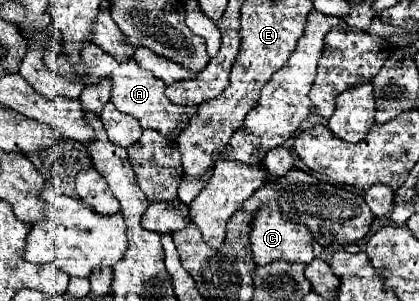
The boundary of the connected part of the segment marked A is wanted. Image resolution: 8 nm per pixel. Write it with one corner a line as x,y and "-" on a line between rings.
49,45
47,47
47,61
49,61
49,67
53,71
59,71
61,75
65,75
67,79
75,79
75,81
81,81
85,85
91,85
91,83
97,83
101,77
111,77
111,83
113,83
113,89
111,89
111,95
113,95
113,105
121,111
121,113
127,113
127,115
133,115
139,125
143,129
155,129
159,131
161,135
169,137
171,133
175,133
175,129
183,129
189,125
191,117
197,113
197,107
179,107
179,105
173,105
167,97
165,97
165,83
155,79
149,71
141,69
135,61
127,61
127,63
119,63
115,61
111,55
107,55
105,51
101,51
97,45
87,45
83,49
83,63
87,63
89,67
89,75
85,79
79,79
77,75
73,75
71,71
71,63
67,63
67,57
61,53
59,45

